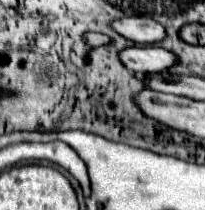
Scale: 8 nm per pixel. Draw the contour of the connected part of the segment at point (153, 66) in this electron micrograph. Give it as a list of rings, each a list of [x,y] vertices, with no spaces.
[[[128,47],[120,53],[122,63],[132,71],[140,75],[152,75],[152,73],[166,73],[174,63],[178,63],[178,57],[172,51],[166,51],[162,47]]]

